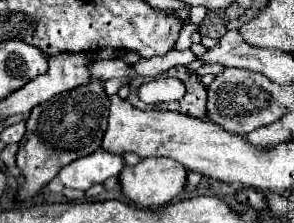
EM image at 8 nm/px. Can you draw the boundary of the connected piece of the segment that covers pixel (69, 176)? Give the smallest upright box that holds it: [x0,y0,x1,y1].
[58,150,124,190]

